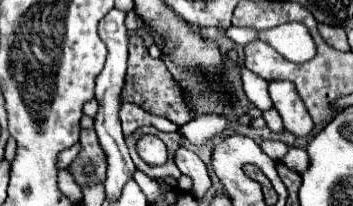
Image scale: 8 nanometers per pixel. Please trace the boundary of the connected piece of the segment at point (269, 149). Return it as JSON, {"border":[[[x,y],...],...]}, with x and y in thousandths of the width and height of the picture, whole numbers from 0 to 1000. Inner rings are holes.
{"border":[[[748,680],[742,699],[737,699],[737,718],[742,718],[742,738],[748,748],[759,748],[771,777],[799,777],[805,767],[805,748],[816,738],[816,699],[810,689],[799,689],[799,680]]]}

